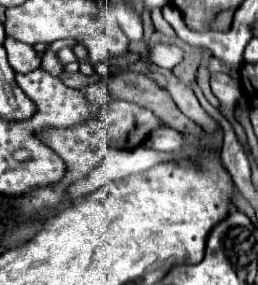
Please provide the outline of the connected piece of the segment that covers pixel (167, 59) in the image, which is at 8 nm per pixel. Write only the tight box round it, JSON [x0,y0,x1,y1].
[146,43,184,71]

